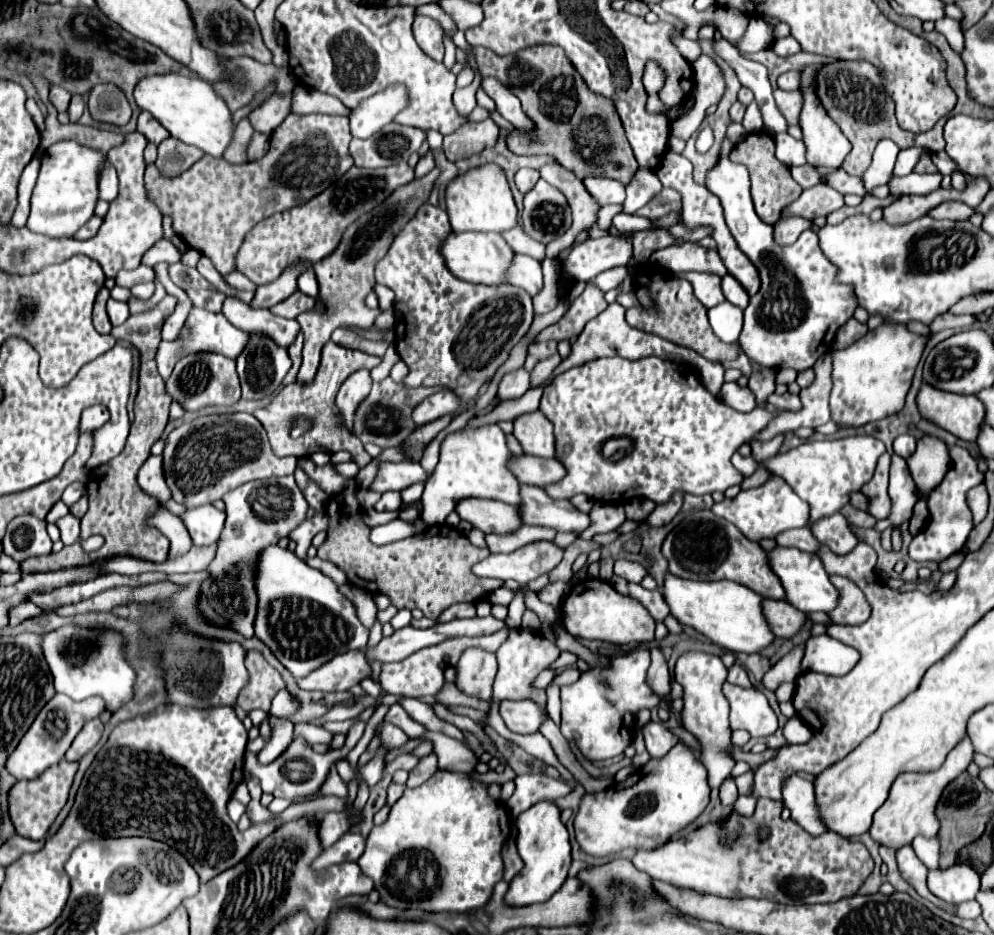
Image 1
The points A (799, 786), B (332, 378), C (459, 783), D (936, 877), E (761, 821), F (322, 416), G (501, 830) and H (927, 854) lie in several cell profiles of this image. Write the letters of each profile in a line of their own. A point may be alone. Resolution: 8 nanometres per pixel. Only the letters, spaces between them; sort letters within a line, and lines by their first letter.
A
B F
C G
D
E
H

